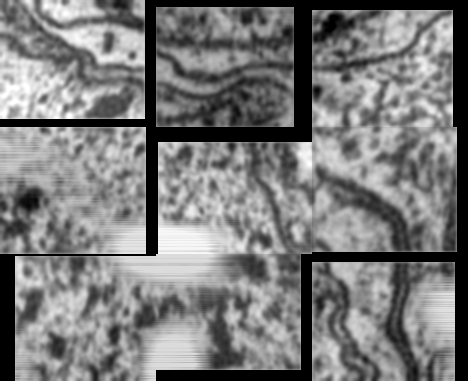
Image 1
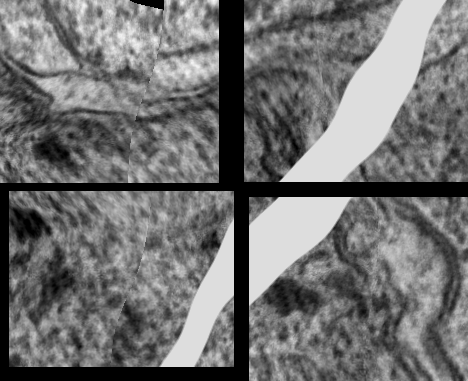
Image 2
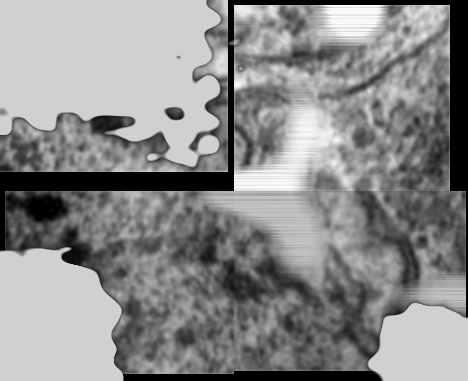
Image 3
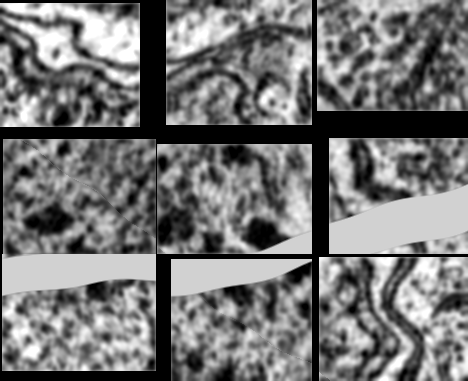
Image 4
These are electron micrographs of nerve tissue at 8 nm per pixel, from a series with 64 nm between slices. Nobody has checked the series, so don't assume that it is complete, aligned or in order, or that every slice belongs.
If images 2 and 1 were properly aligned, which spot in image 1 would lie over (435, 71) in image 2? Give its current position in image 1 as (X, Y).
(392, 62)

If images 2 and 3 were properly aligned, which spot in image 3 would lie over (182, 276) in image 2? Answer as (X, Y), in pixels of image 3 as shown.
(179, 281)

